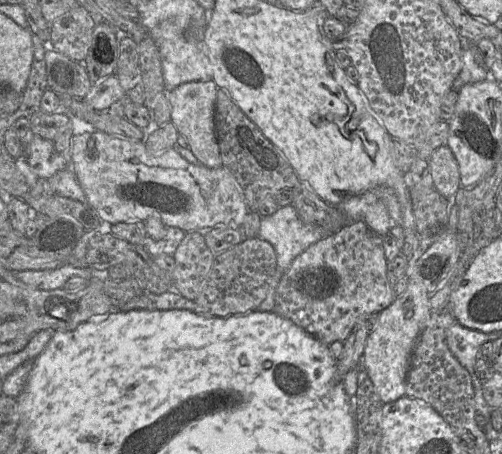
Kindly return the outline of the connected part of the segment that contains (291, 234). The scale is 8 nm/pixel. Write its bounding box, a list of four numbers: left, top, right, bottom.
[257,204,328,312]

